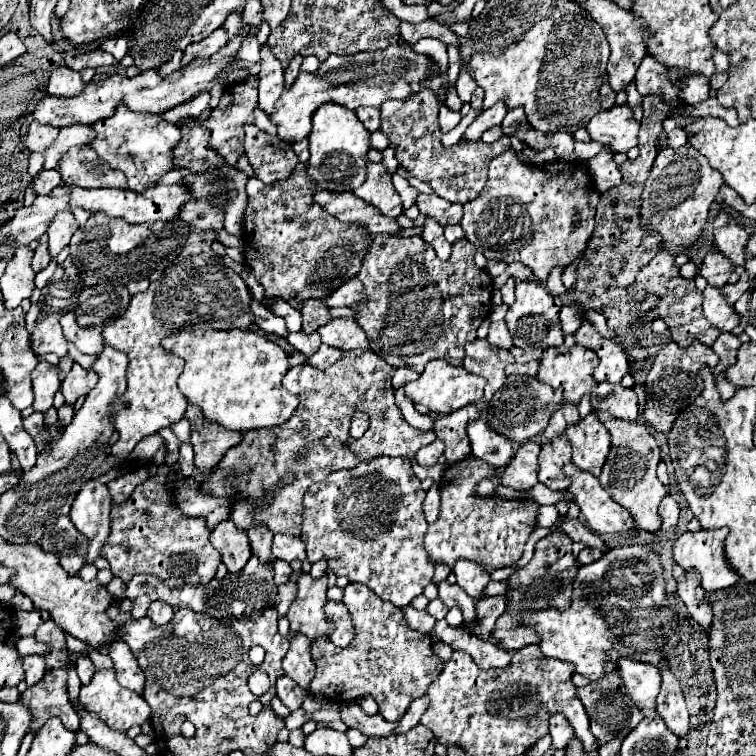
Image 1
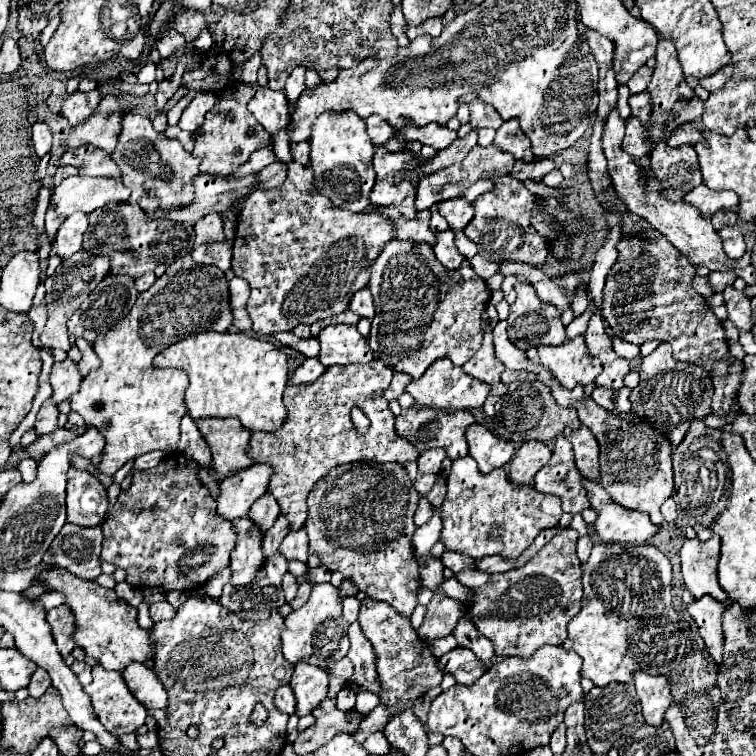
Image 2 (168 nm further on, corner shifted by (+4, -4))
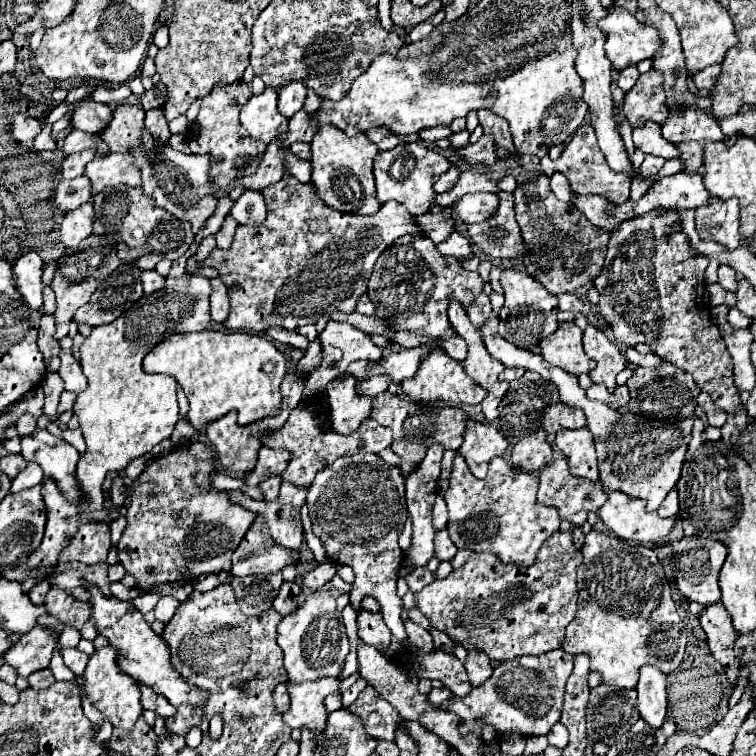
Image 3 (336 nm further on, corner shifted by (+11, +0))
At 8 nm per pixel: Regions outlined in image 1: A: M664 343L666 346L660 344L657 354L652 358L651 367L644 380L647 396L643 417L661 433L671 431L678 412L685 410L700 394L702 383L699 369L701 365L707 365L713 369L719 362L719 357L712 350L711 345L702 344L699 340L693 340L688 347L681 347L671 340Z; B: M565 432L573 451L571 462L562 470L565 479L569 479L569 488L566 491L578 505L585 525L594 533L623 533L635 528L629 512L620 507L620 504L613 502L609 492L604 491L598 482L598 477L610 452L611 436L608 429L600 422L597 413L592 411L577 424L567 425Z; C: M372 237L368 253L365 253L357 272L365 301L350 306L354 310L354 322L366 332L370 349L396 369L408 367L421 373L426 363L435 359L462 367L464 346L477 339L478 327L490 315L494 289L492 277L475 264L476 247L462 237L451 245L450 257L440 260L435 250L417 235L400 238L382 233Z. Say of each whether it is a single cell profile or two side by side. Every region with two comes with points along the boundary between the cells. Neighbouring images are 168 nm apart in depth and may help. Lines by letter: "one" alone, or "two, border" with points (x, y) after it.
A: one
B: two, border (571, 462), (584, 470), (597, 477)
C: one

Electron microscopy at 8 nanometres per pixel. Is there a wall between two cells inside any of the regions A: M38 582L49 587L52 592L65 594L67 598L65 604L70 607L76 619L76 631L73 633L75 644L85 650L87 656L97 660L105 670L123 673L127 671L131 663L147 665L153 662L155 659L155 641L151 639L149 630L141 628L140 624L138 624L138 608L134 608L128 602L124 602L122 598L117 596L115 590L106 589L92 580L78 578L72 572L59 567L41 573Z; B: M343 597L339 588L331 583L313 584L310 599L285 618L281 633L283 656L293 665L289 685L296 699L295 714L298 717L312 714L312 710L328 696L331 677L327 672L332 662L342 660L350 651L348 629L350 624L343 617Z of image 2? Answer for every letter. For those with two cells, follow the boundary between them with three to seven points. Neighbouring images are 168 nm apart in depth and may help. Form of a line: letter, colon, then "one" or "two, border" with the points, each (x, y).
A: one
B: two, border (293, 665), (302, 661), (312, 663), (326, 670)

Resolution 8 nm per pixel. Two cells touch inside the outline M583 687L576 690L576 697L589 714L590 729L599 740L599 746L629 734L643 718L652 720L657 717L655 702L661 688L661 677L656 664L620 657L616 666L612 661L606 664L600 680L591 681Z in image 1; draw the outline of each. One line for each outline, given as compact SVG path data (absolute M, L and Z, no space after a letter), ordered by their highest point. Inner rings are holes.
M624 656L618 658L615 670L629 698L635 707L640 709L640 713L648 720L657 717L655 702L661 688L657 665Z
M612 661L608 662L604 676L600 677L600 680L591 681L575 692L581 704L584 704L586 713L589 714L590 729L596 740L599 740L599 746L607 744L615 737L629 734L645 718L629 698L615 667Z

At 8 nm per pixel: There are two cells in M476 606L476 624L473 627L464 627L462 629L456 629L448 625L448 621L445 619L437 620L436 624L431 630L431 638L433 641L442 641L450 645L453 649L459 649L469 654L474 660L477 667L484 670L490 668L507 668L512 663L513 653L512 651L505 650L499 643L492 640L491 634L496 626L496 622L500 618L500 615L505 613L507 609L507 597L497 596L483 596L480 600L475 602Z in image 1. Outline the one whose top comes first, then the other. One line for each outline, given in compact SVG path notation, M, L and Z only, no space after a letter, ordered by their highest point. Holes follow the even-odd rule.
M501 595L483 596L475 604L476 624L473 627L464 627L464 629L478 637L483 637L483 640L492 639L491 634L496 622L507 609L507 597Z
M445 619L437 620L431 630L433 641L442 641L453 649L459 649L469 654L477 667L484 670L490 668L507 668L512 663L512 651L505 650L492 639L483 640L469 633L464 628L456 629L448 625Z

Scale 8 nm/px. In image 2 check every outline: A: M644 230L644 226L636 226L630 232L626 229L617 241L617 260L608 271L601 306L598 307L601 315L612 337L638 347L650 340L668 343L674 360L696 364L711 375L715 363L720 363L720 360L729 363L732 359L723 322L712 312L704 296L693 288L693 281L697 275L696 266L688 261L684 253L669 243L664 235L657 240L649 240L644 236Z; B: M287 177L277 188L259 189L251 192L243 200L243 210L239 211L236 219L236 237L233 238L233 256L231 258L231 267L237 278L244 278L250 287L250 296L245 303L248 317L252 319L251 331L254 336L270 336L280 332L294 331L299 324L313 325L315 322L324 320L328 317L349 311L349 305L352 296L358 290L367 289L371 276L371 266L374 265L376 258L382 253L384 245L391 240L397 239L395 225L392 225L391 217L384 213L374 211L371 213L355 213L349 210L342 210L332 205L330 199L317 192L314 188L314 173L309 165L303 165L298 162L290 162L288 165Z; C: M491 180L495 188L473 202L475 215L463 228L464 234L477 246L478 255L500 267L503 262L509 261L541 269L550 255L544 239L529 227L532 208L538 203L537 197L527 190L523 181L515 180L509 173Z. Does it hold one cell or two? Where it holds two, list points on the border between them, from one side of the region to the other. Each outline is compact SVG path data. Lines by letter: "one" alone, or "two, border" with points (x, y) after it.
A: one
B: one
C: one

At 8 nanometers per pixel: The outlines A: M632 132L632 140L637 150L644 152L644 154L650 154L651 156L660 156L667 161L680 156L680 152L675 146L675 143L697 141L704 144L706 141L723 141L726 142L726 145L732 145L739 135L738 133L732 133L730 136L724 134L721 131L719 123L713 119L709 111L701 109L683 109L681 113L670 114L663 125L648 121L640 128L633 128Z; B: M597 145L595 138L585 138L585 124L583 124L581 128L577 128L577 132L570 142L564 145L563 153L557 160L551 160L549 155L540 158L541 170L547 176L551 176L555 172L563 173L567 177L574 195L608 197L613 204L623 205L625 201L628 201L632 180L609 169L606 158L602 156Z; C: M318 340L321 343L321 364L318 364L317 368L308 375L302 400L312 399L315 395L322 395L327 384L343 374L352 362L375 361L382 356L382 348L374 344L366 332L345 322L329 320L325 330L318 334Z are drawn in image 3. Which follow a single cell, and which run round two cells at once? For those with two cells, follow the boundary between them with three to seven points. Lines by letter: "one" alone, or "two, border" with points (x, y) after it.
A: two, border (661, 125), (661, 134), (674, 143)
B: one
C: one

